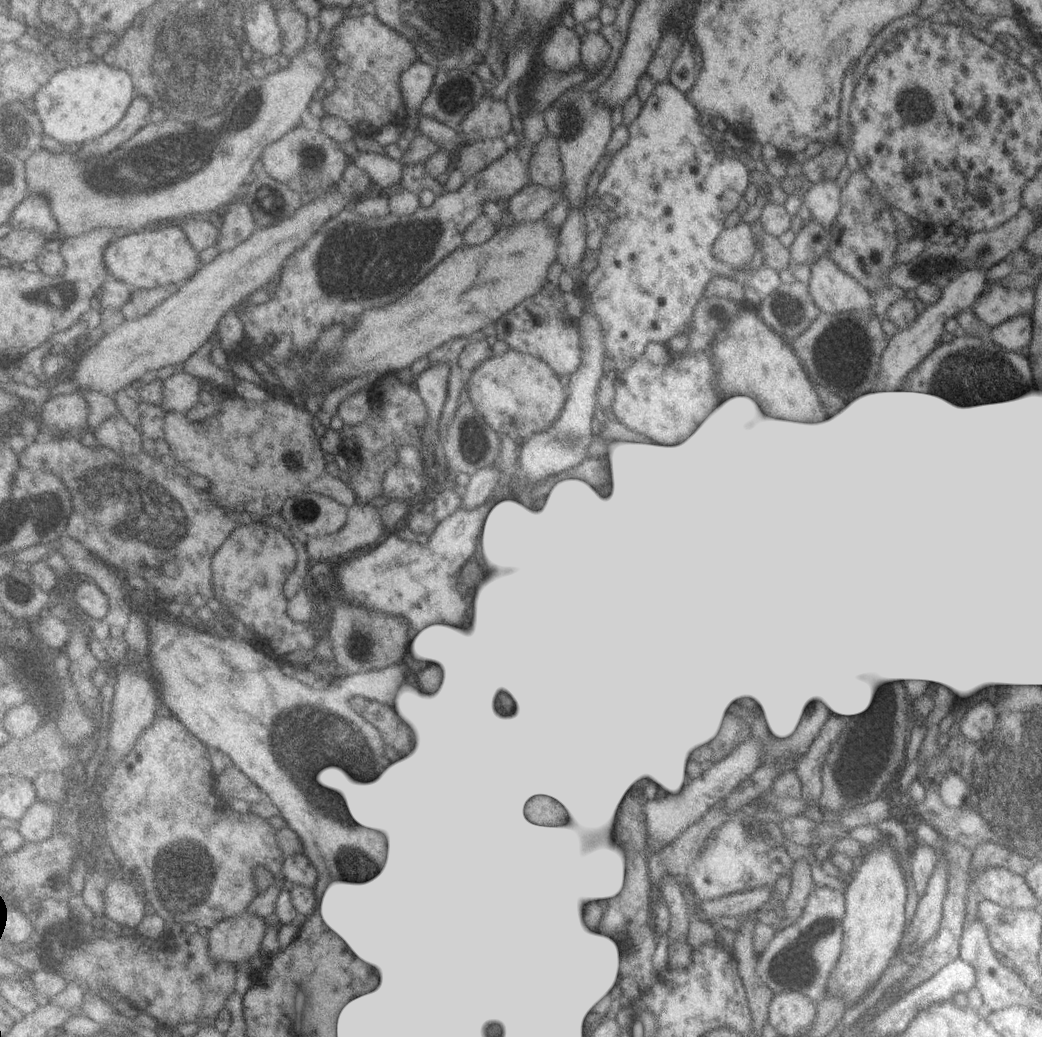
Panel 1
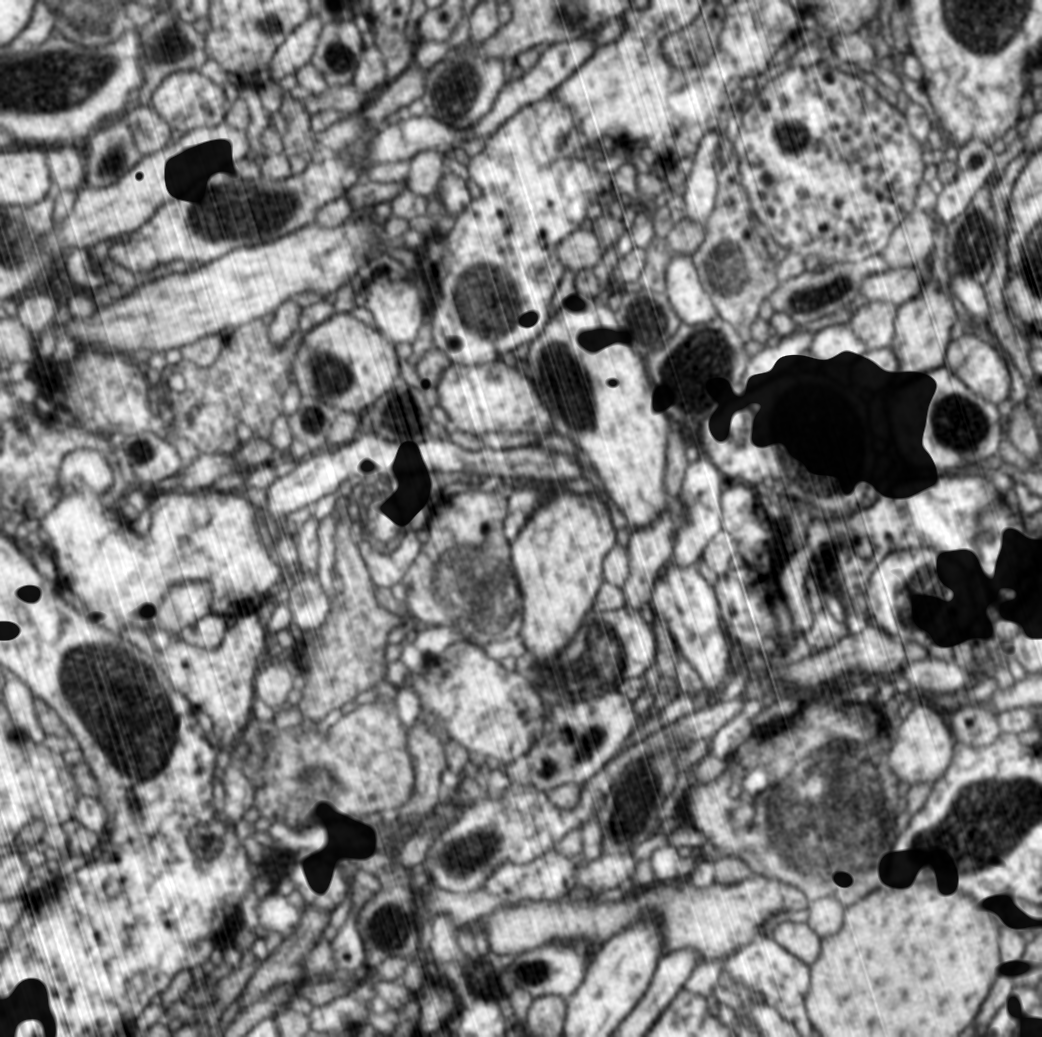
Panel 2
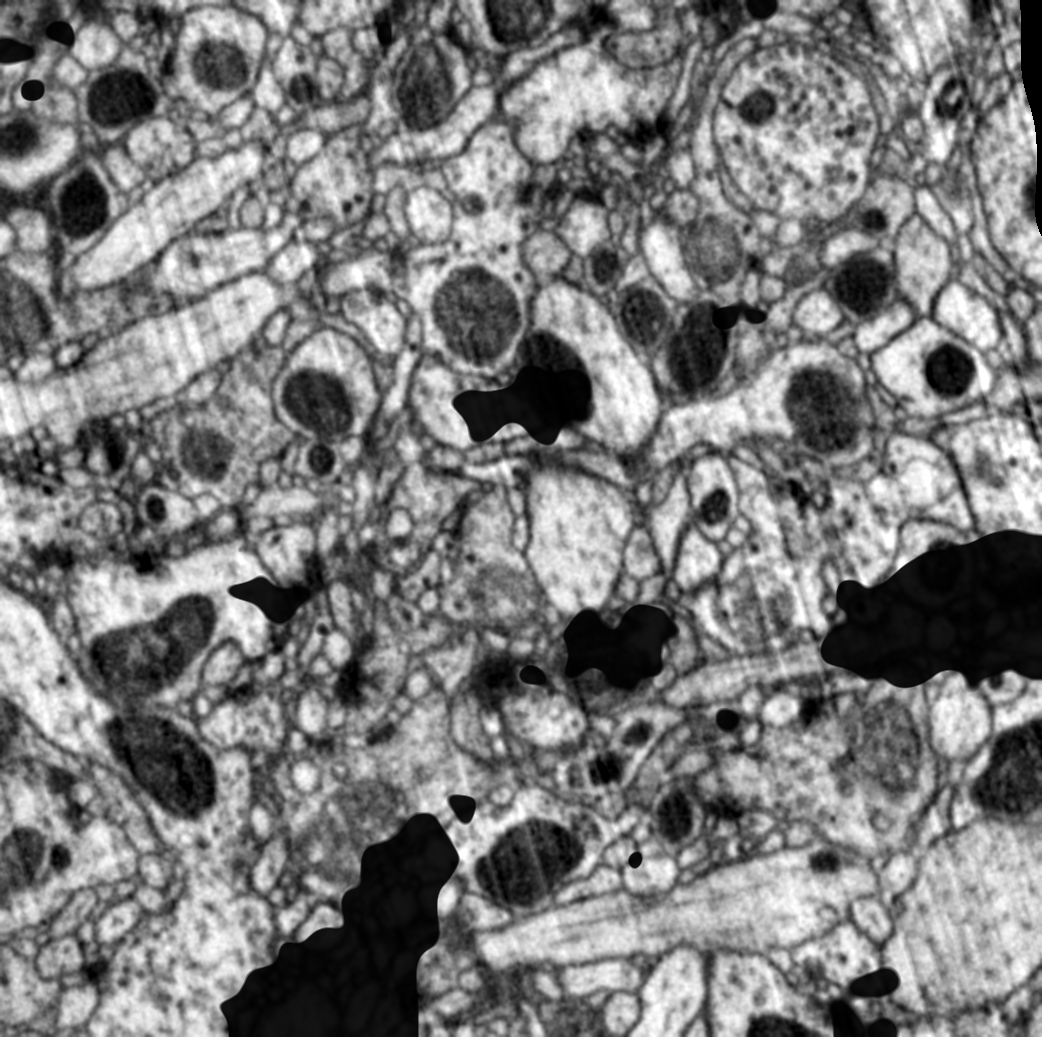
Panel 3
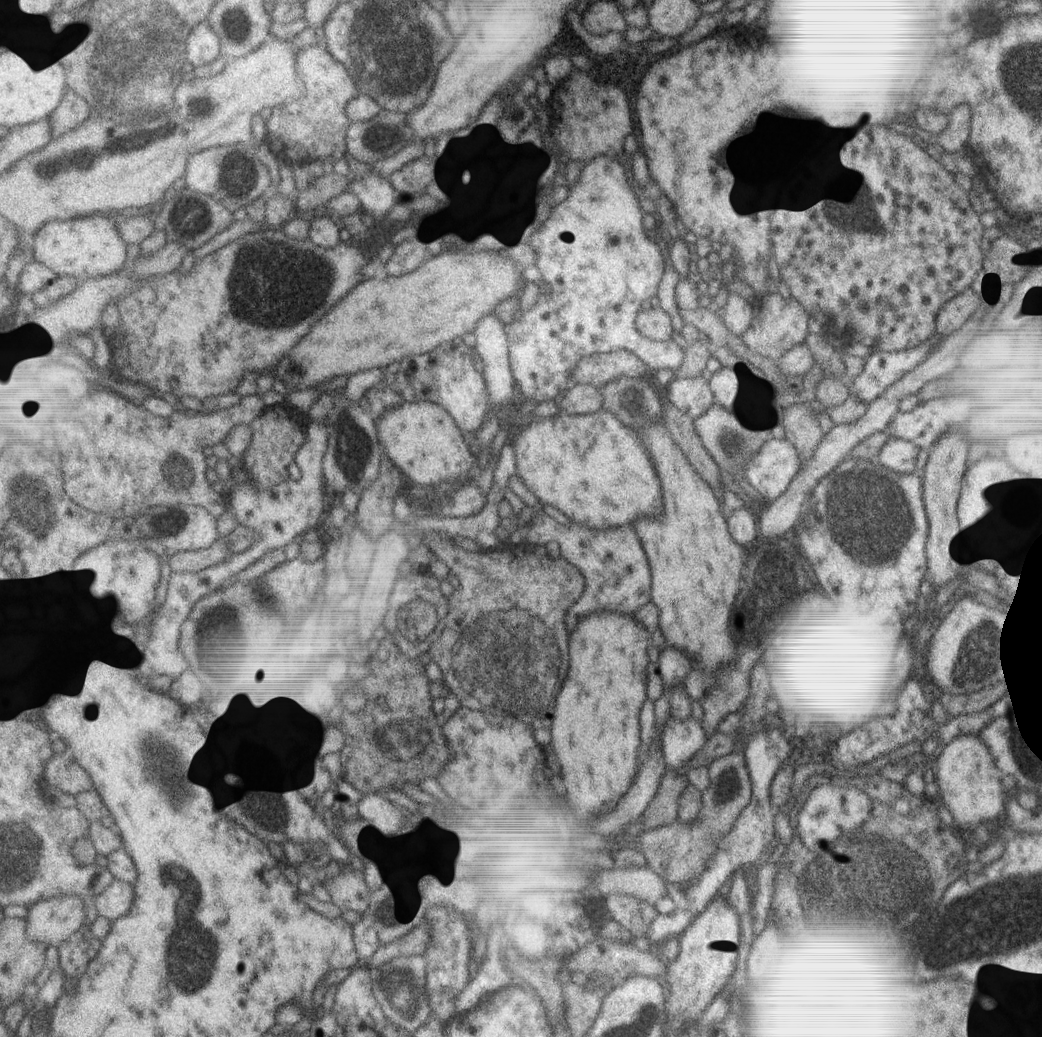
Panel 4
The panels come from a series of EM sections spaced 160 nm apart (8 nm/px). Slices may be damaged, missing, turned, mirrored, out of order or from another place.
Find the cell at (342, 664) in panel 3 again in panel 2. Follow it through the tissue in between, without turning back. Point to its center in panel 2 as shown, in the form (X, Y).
(310, 604)

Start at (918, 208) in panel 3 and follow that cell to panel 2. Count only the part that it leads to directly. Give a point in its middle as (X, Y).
(970, 292)

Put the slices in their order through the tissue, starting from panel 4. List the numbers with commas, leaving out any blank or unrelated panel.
4, 1, 2, 3

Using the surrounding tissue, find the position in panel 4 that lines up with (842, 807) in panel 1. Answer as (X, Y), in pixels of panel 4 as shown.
(666, 891)

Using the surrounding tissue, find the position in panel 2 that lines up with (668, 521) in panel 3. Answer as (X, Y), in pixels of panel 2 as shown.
(651, 529)

